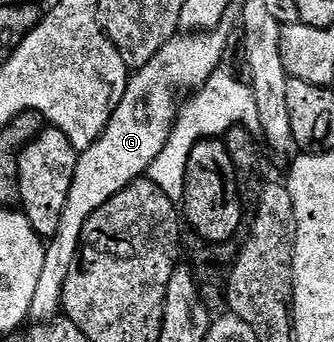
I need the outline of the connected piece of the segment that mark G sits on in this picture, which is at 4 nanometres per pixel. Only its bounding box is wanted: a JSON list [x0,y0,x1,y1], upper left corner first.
[31,21,232,325]

